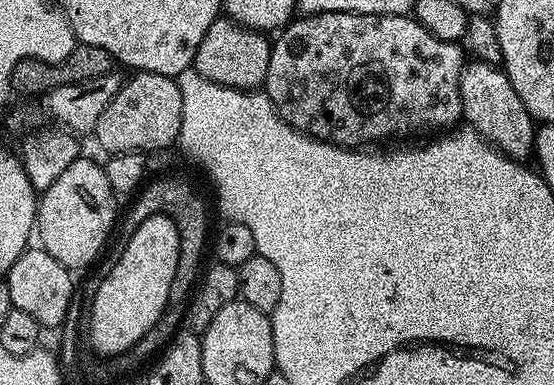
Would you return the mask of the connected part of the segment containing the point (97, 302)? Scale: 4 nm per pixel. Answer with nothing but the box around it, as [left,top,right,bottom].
[88,215,180,356]

